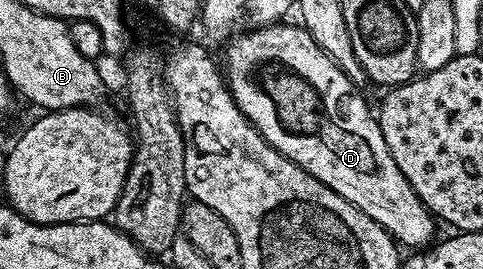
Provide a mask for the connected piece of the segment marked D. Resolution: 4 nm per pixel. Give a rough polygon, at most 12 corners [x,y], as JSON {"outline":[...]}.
{"outline":[[304,25],[224,47],[267,144],[402,247],[435,219]]}

